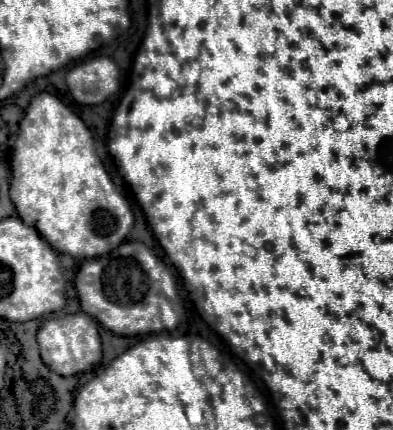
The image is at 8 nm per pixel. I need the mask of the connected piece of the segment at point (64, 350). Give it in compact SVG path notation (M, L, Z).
M82 311L56 319L46 319L38 329L38 345L40 345L42 361L62 377L82 373L102 359L98 323L94 317L88 317Z

